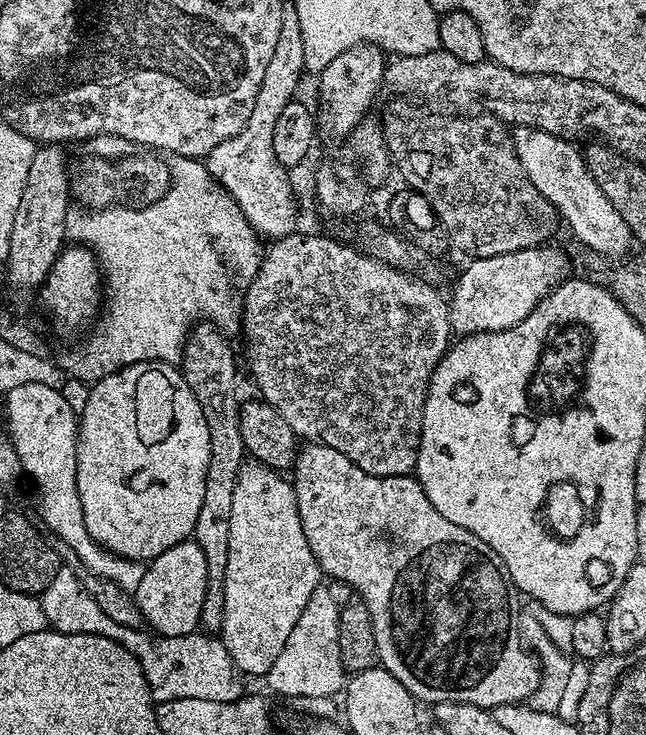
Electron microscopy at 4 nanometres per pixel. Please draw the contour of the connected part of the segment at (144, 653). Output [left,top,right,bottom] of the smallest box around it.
[39,566,242,704]

